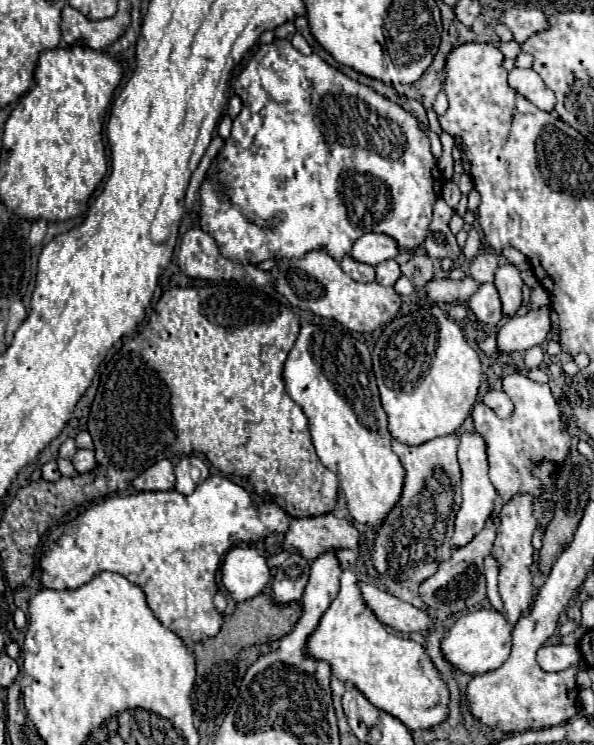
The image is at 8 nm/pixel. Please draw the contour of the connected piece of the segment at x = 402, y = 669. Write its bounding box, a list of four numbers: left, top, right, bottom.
[306,567,448,729]

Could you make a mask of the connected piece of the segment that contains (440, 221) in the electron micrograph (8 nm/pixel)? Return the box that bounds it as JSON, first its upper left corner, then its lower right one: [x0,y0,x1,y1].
[424,199,462,259]

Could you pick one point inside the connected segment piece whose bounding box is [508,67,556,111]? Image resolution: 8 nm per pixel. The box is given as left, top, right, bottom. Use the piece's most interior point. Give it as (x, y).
(526, 81)

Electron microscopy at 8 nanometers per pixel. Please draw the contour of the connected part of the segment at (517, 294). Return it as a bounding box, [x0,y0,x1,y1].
[494,263,524,317]

